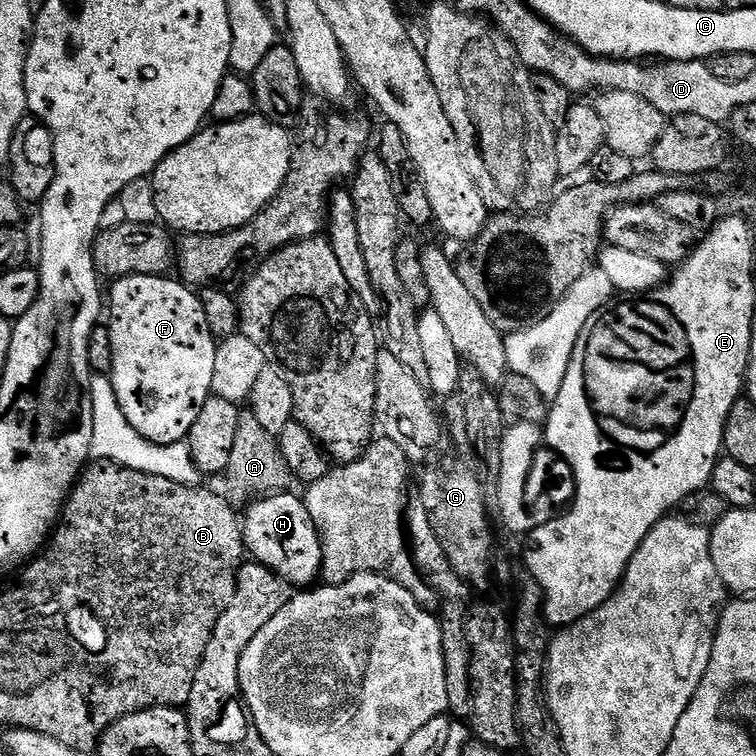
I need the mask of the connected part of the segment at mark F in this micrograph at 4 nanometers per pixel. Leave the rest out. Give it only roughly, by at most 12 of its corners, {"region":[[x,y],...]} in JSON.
{"region":[[121,276],[110,379],[126,422],[179,444],[217,340],[179,279]]}

